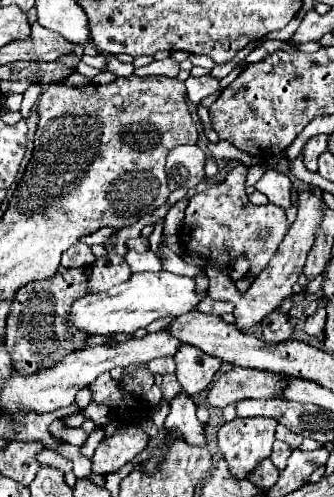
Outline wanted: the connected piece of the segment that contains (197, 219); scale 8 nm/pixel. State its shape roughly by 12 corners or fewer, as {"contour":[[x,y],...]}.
{"contour":[[247,167],[195,193],[179,239],[209,263],[259,275],[289,227],[247,199]]}

